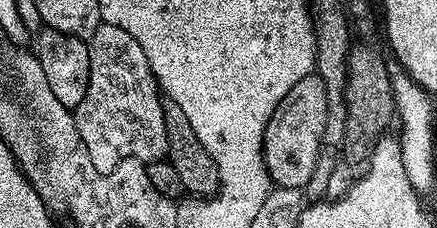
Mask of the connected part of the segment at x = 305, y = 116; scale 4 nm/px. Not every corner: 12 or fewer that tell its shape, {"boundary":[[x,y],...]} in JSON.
{"boundary":[[305,75],[273,112],[263,158],[306,187],[323,152],[327,89]]}

